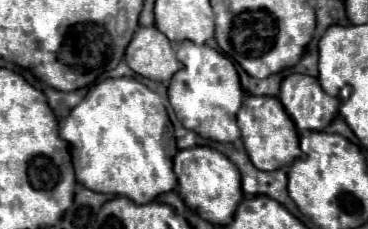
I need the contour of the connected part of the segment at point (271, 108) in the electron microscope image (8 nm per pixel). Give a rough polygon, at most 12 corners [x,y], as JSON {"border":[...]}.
{"border":[[246,96],[238,126],[258,170],[298,158],[298,132],[278,98]]}

